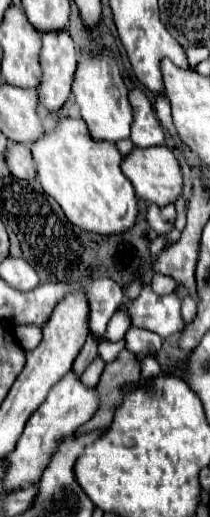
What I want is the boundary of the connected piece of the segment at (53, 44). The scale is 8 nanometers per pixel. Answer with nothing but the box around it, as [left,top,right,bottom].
[38,29,78,111]

